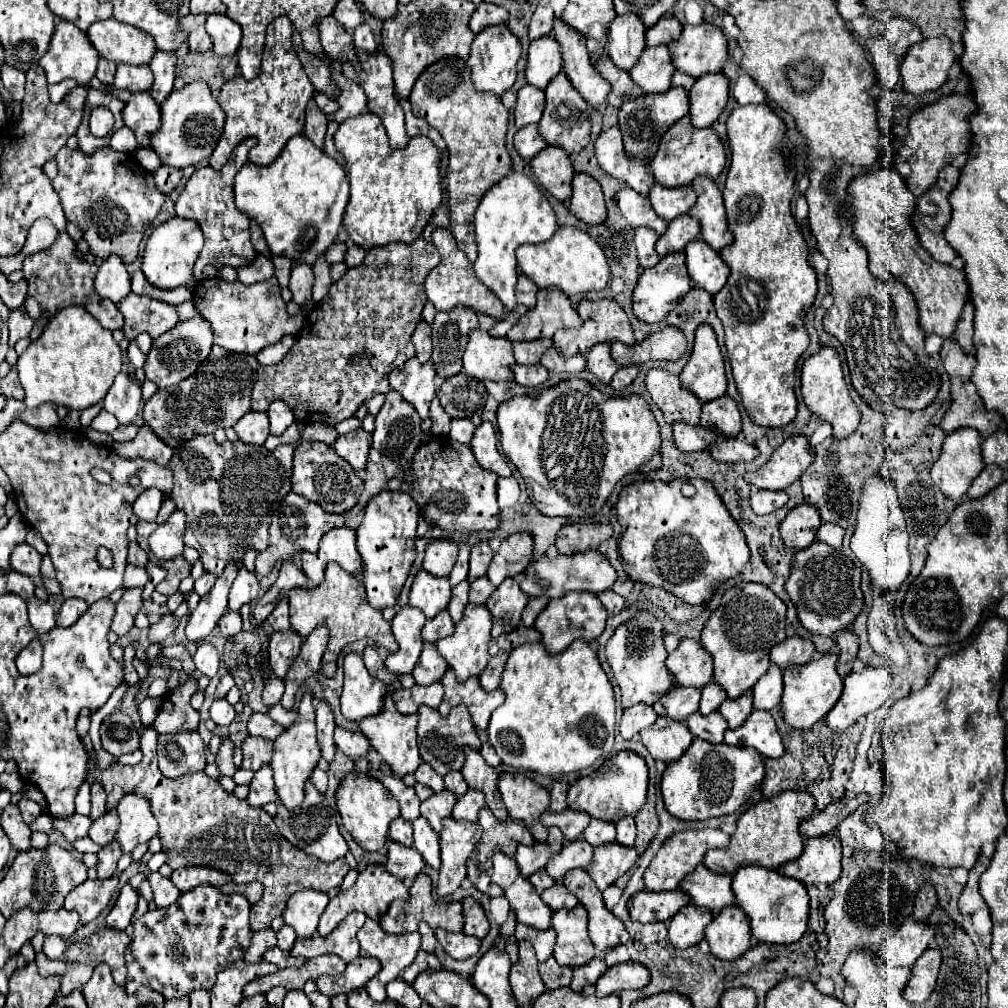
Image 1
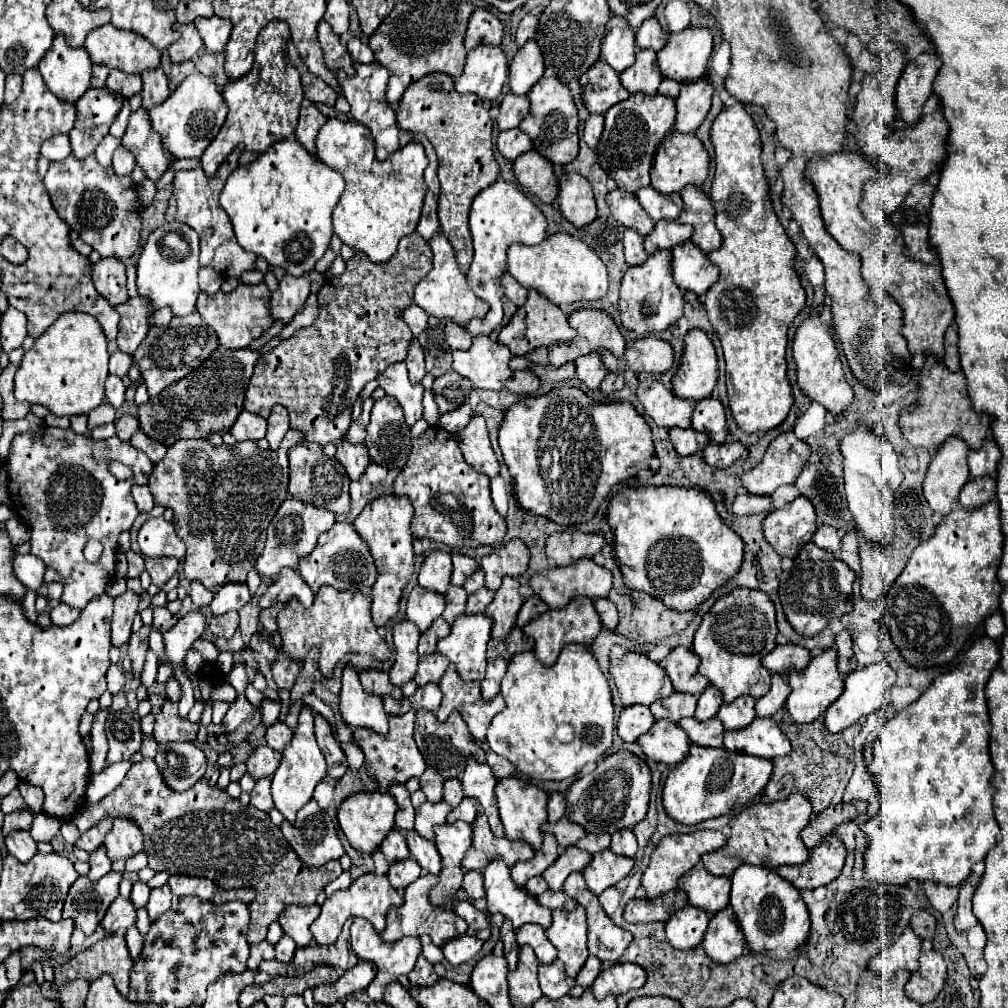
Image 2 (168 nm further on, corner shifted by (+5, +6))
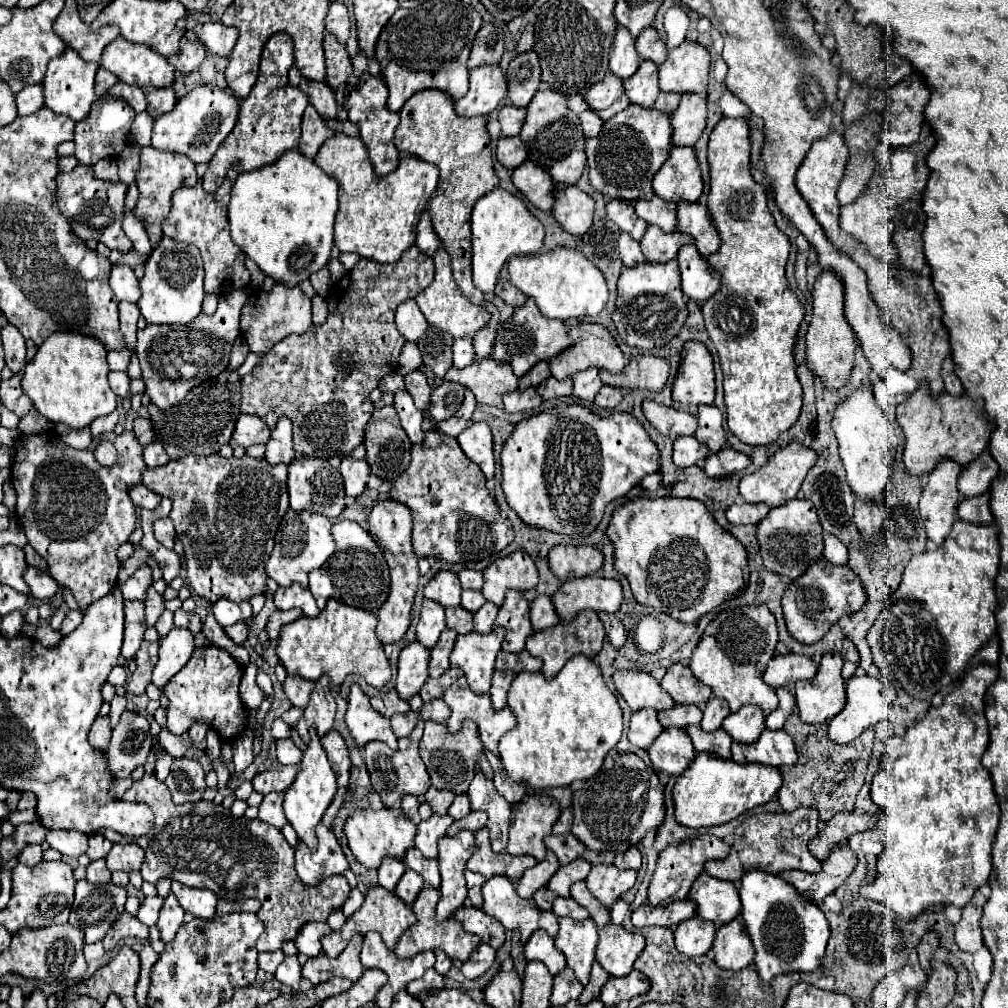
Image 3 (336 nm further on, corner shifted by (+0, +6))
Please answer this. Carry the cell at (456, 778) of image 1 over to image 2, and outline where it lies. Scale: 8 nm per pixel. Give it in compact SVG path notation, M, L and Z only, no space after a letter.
M449 778L443 784L443 800L447 800L451 806L457 806L463 800L463 790L461 790L461 780L459 778Z

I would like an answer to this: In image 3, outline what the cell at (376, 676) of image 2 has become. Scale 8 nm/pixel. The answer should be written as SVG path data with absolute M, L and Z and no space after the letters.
M390 690L388 694L382 694L382 696L374 696L370 698L370 704L376 712L380 712L384 718L390 718L392 714L406 714L410 710L408 702L400 700L398 694L394 690Z

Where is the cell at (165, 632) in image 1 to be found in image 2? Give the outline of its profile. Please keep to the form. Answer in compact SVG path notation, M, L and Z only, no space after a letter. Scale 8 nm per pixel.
M143 626L139 632L135 632L127 644L127 654L133 662L133 672L135 674L141 674L143 670L143 664L145 664L145 652L149 650L149 634L151 634L151 628L149 626Z

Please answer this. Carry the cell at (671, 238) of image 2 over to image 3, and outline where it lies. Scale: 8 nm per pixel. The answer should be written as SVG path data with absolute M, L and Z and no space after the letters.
M648 226L646 234L640 240L640 248L642 248L646 260L660 262L660 264L676 258L678 248L684 244L692 244L692 236L686 236L680 232L666 234L656 226Z

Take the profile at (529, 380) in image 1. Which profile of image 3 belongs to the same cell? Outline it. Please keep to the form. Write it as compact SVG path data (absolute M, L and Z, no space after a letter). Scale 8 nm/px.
M526 388L524 392L510 392L504 396L504 408L506 412L526 412L536 410L542 404L542 398L534 388Z

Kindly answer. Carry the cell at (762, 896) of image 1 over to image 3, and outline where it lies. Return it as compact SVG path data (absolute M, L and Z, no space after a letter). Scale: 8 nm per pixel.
M760 870L742 876L738 894L742 900L742 918L756 950L754 966L764 982L770 982L778 974L812 972L820 968L830 938L830 926L816 904L802 900L794 886L786 884L780 876Z

